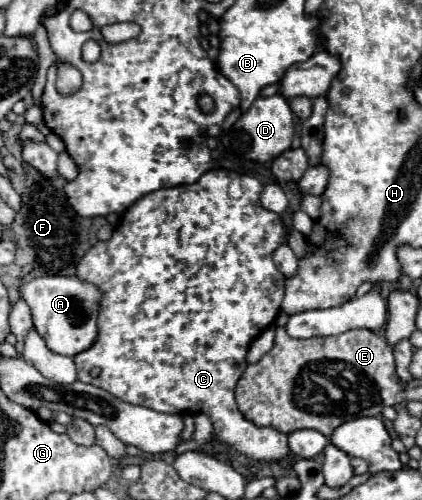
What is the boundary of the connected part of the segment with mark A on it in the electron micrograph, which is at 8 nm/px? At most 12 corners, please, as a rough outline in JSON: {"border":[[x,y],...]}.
{"border":[[78,277],[20,287],[34,327],[60,355],[94,343],[100,291]]}

